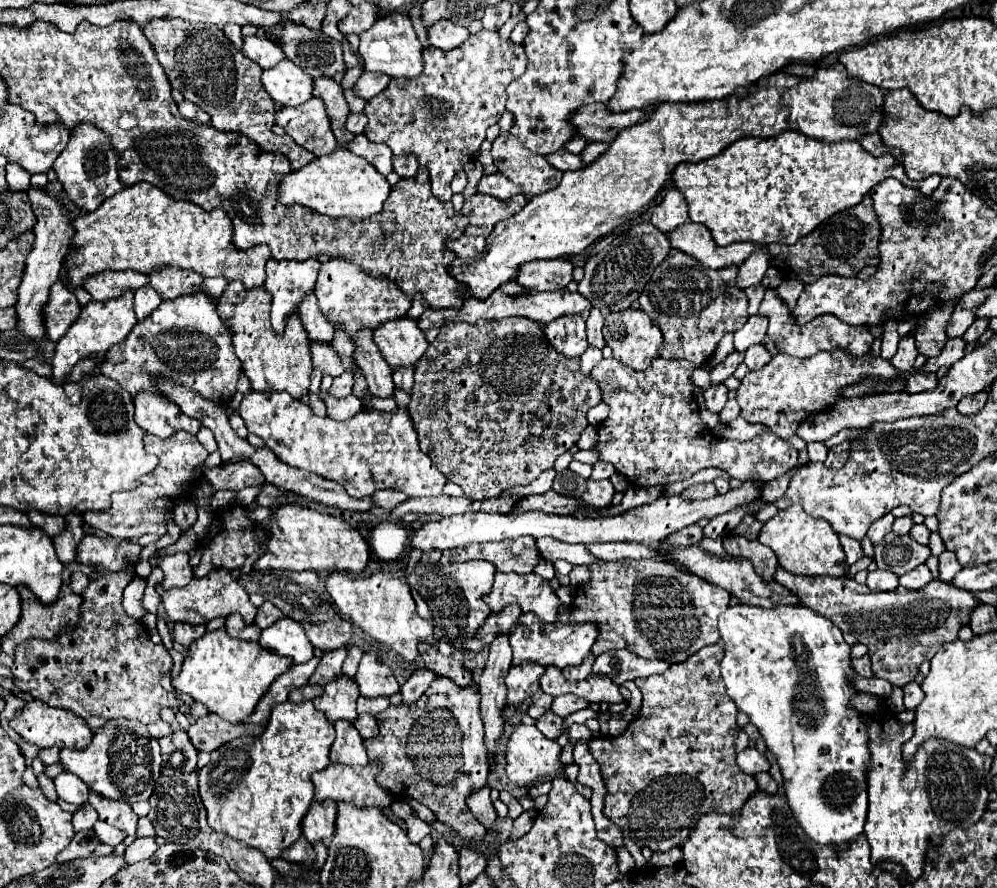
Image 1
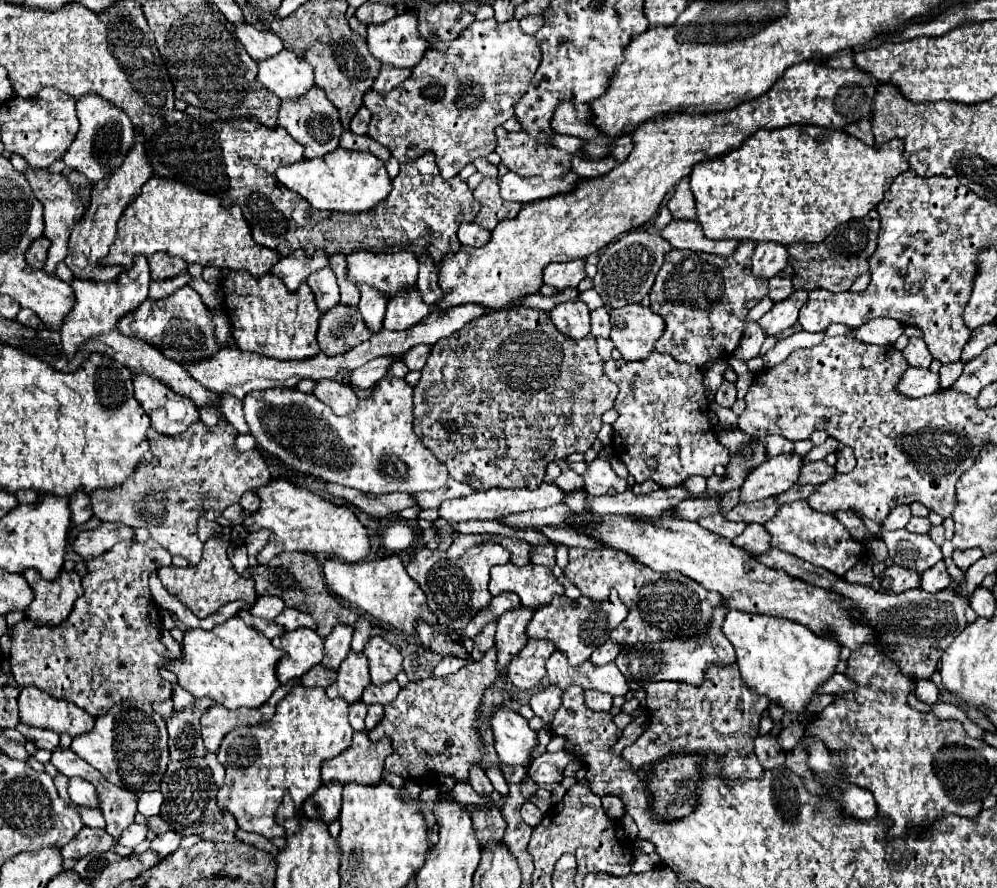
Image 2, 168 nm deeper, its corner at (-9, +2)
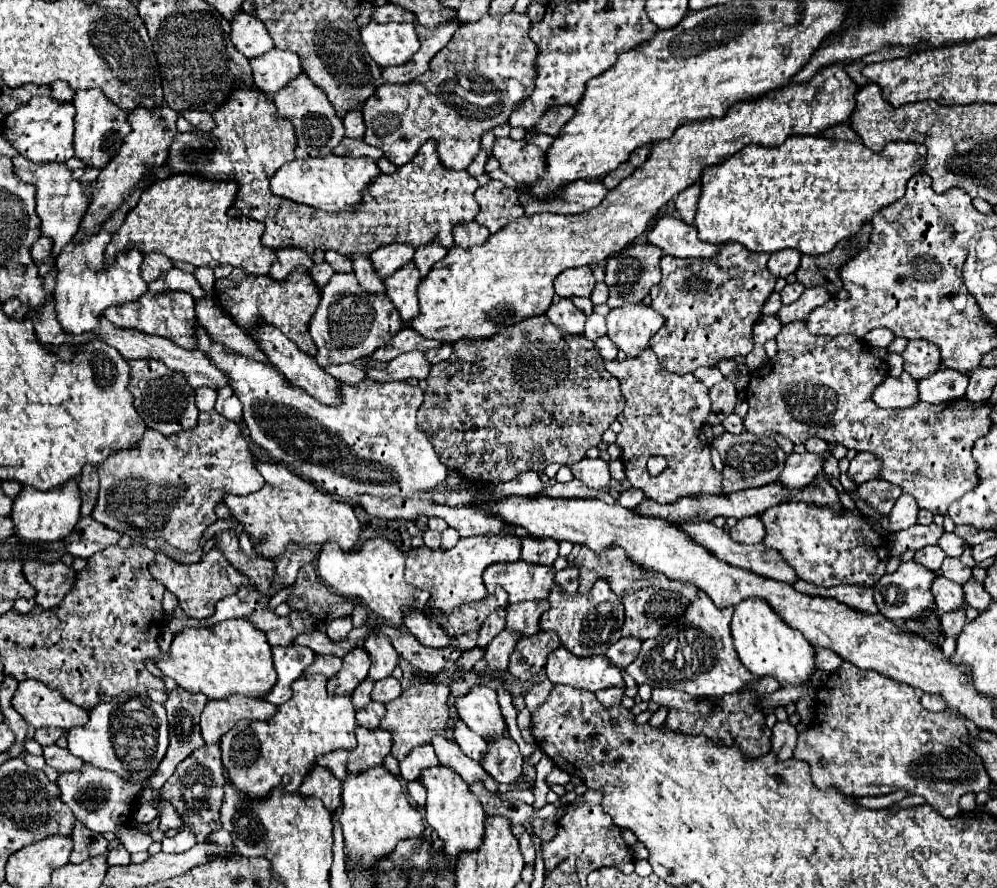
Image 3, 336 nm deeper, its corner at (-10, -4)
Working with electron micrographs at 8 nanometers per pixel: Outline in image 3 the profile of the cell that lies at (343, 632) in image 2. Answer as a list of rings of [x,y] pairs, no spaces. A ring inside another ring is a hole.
[[[338,618],[334,622],[328,624],[326,628],[326,634],[332,642],[340,642],[340,640],[346,640],[348,638],[348,632],[352,630],[352,618]]]

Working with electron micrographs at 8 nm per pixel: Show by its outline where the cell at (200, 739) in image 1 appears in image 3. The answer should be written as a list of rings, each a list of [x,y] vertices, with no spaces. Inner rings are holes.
[[[228,698],[226,702],[208,700],[200,718],[202,738],[206,744],[216,744],[240,718],[268,720],[274,714],[276,706],[270,702],[250,702],[250,698]]]

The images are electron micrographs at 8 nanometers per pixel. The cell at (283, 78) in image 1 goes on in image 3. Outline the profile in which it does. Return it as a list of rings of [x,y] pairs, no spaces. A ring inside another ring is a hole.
[[[278,48],[262,54],[262,58],[252,58],[250,66],[256,86],[266,94],[276,94],[304,72],[298,54]]]

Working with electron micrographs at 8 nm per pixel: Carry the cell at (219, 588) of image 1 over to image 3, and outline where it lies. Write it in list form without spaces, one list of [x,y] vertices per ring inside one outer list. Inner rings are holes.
[[[214,548],[210,550],[200,562],[196,564],[178,564],[170,560],[164,554],[158,554],[156,562],[150,566],[150,574],[162,582],[180,602],[180,608],[186,612],[186,616],[202,620],[214,614],[214,606],[218,600],[226,598],[228,594],[234,594],[241,585],[247,584],[249,580],[230,564],[228,560]]]

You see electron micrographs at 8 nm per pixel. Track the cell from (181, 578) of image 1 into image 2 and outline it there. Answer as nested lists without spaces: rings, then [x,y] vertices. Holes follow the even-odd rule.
[[[221,418],[213,428],[207,428],[201,420],[197,420],[197,424],[191,424],[185,432],[181,432],[181,436],[161,436],[157,430],[149,428],[147,434],[151,440],[151,452],[157,456],[157,464],[137,466],[137,472],[133,472],[133,476],[129,476],[129,480],[125,480],[121,488],[113,488],[113,492],[105,492],[101,488],[93,492],[91,496],[93,514],[101,522],[121,522],[131,528],[145,526],[150,536],[171,554],[179,554],[187,558],[191,564],[197,564],[203,552],[203,542],[197,538],[197,520],[219,518],[227,508],[227,504],[239,502],[247,490],[265,486],[271,480],[269,468],[261,452],[257,448],[239,452],[235,448],[235,434],[233,430],[229,432],[229,428],[231,424],[225,418]]]

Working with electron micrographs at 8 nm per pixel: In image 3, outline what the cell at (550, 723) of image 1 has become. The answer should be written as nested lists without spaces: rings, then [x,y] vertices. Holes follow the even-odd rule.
[[[542,680],[540,684],[534,684],[530,690],[528,690],[528,694],[526,694],[526,708],[530,710],[530,712],[536,712],[544,702],[546,702],[546,698],[550,696],[550,690],[552,690],[552,684],[548,682],[548,680]]]

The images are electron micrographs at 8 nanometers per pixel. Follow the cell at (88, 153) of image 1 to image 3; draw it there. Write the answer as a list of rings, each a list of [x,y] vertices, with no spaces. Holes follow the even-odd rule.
[[[84,90],[74,96],[76,106],[76,132],[74,132],[74,154],[80,158],[86,166],[92,166],[96,170],[102,170],[120,150],[124,138],[130,134],[128,114],[114,106],[100,90]]]

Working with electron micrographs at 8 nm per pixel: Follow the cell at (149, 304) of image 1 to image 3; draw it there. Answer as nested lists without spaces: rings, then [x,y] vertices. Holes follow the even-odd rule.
[[[178,268],[166,272],[162,278],[158,278],[158,282],[150,282],[148,290],[156,296],[162,292],[172,292],[172,290],[180,290],[180,292],[188,292],[190,296],[194,296],[196,300],[202,300],[206,296],[206,292],[202,290],[202,286],[198,284],[194,274],[182,272]]]

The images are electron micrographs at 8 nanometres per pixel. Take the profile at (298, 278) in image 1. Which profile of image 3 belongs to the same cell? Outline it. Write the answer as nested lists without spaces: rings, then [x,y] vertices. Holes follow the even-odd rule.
[[[282,248],[276,252],[276,256],[278,256],[278,260],[270,268],[270,276],[278,282],[284,282],[288,278],[288,274],[296,268],[312,270],[314,266],[324,262],[322,250],[316,250],[312,256],[308,256],[304,250],[298,250],[298,248]]]

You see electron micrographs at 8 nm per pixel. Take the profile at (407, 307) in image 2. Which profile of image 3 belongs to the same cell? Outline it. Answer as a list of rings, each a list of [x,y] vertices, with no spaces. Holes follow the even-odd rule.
[[[404,266],[398,270],[398,274],[392,274],[386,278],[386,296],[398,310],[402,324],[410,326],[414,318],[418,318],[418,286],[420,286],[420,274],[416,266]]]

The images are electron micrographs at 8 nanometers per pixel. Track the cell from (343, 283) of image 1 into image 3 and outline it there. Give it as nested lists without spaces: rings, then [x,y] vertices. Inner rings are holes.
[[[390,244],[384,246],[384,250],[376,250],[374,254],[370,254],[372,266],[382,280],[392,276],[402,266],[410,264],[412,258],[414,258],[414,248],[406,244]]]

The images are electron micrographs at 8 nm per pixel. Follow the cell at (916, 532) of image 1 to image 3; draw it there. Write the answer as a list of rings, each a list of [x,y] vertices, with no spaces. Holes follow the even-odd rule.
[[[944,532],[942,538],[938,540],[938,546],[950,556],[950,554],[962,554],[962,544],[964,540],[958,538],[954,532]]]

